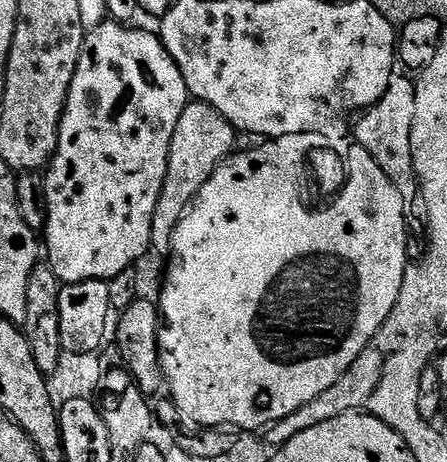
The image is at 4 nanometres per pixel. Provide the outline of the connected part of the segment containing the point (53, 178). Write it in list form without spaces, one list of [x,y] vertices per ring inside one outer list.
[[[106,20],[98,28],[87,31],[84,47],[64,101],[64,111],[60,117],[60,131],[56,141],[56,152],[52,156],[42,174],[43,203],[46,207],[47,218],[42,229],[42,242],[48,245],[47,265],[57,275],[61,283],[85,282],[91,278],[101,280],[116,280],[120,273],[123,275],[135,263],[137,258],[143,258],[152,246],[152,217],[158,208],[160,193],[168,174],[168,148],[174,136],[174,128],[182,112],[187,108],[190,95],[188,85],[178,68],[178,64],[170,56],[170,52],[155,33],[147,34],[144,28],[125,28],[119,22]]]

